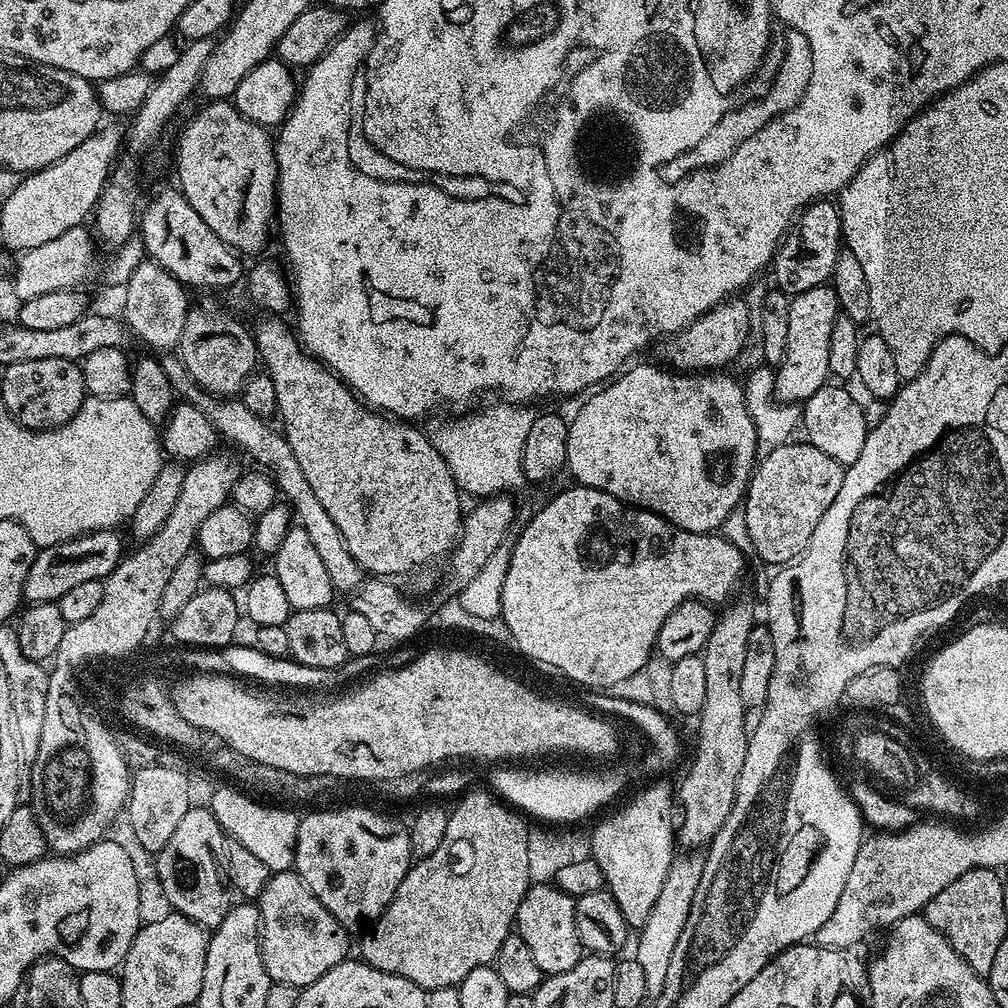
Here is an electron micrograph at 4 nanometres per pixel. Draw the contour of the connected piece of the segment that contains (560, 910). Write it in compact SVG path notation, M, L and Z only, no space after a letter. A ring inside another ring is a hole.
M533 883L528 889L528 893L522 898L518 906L516 915L515 931L530 946L530 951L534 954L534 962L538 962L541 973L557 976L575 966L582 955L582 945L576 933L576 901L573 897L567 896L560 888L548 884Z

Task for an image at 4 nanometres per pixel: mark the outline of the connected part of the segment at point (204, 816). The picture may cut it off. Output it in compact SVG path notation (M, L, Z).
M189 807L188 812L182 814L182 822L178 822L170 842L155 853L156 876L165 898L176 907L173 909L179 915L190 918L205 930L214 930L224 921L230 907L230 888L221 864L226 833L214 818L211 807L196 807Z

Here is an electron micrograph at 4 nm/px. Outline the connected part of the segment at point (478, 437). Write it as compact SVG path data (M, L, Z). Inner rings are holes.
M512 402L488 404L477 410L473 416L460 416L457 420L448 420L434 435L434 443L438 454L446 462L450 474L454 477L461 493L468 492L472 498L483 498L507 493L508 488L516 488L525 483L524 471L520 468L522 462L522 446L526 446L526 430L530 428L532 416L524 413L523 407Z

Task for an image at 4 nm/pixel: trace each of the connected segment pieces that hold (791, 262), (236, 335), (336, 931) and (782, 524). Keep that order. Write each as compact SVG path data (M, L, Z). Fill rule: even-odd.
M831 199L814 200L807 208L800 209L794 223L776 245L770 265L770 273L776 279L773 280L775 287L781 288L791 298L811 288L827 285L841 254L840 209Z
M189 307L185 311L180 325L178 359L184 364L189 380L217 398L235 397L253 373L252 367L258 364L256 344L249 329L247 332L240 328L238 321L216 308Z
M295 870L271 873L258 897L260 953L269 981L290 982L295 988L305 988L349 955L349 929L339 919L336 921L331 910L320 900L323 899L309 890Z
M787 442L763 453L748 482L748 491L742 497L746 529L753 543L752 552L760 555L768 564L788 564L811 540L813 543L820 525L825 523L831 513L834 498L838 498L838 490L842 490L844 481L845 465L834 462L830 454L822 454L818 446L807 442L794 443Z

